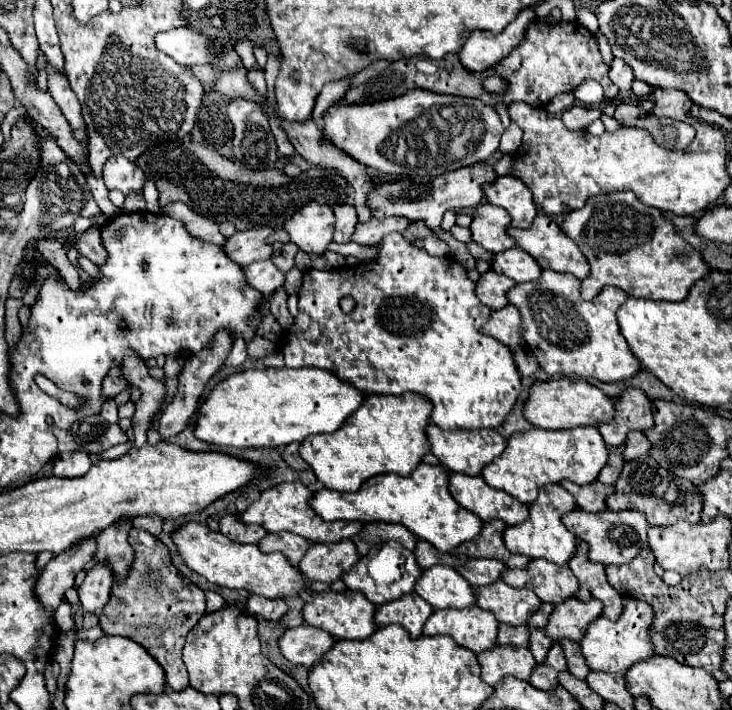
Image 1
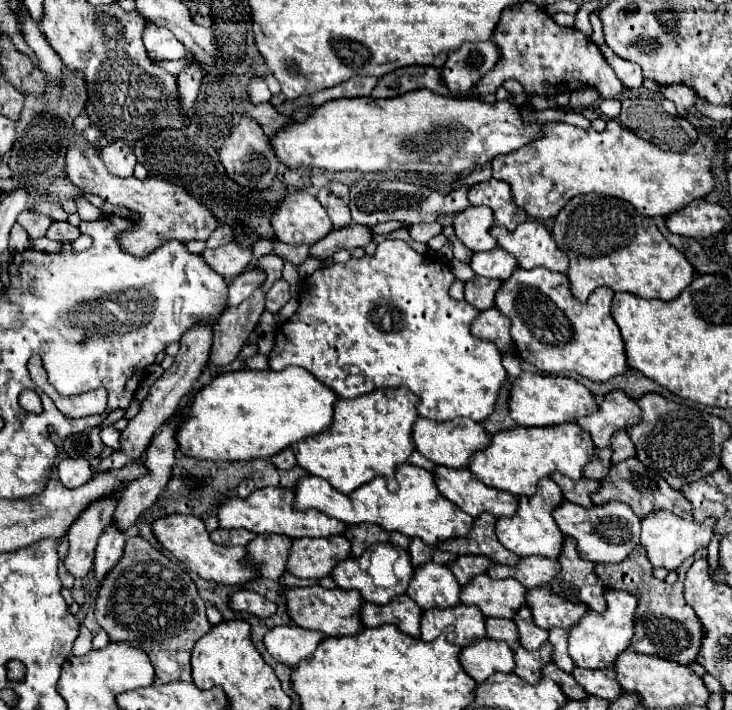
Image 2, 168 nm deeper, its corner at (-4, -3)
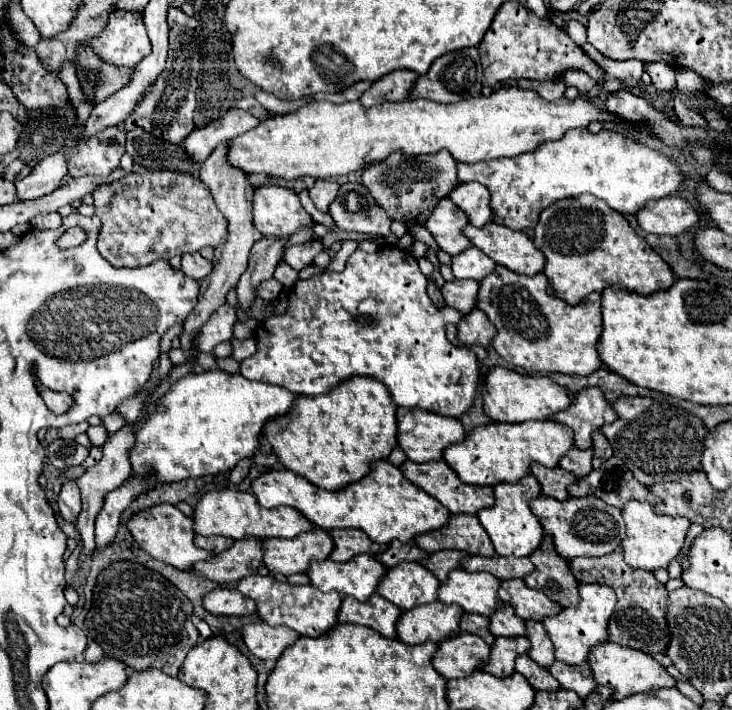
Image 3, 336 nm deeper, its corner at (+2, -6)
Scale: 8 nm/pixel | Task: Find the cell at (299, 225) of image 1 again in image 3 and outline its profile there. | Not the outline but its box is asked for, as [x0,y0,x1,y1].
[253,186,315,238]

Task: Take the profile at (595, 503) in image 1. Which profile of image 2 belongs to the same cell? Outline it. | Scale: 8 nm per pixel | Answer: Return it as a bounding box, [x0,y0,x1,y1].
[551,473,599,509]

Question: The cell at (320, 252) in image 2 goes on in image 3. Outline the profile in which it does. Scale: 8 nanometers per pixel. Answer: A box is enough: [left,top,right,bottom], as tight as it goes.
[285,240,323,272]

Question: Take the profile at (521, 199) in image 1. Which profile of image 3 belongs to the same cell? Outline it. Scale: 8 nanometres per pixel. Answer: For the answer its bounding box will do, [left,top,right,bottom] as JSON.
[449,182,493,228]

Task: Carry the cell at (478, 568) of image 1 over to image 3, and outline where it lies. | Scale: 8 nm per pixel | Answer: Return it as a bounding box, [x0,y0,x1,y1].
[423,550,469,584]

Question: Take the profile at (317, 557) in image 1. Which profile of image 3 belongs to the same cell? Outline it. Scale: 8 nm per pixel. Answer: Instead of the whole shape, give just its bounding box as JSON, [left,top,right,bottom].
[265,528,333,576]

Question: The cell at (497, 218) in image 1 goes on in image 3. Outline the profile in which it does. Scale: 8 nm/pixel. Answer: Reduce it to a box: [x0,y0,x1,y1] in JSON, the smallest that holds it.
[425,198,471,256]

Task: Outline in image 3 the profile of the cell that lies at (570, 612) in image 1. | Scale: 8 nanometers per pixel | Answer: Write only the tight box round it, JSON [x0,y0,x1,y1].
[499,580,563,620]

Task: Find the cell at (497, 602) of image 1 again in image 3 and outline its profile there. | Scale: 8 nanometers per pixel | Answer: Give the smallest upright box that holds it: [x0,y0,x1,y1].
[439,568,501,616]

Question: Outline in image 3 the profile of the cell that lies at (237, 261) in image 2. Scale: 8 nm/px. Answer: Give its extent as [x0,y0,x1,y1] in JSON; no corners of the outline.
[181,252,213,280]

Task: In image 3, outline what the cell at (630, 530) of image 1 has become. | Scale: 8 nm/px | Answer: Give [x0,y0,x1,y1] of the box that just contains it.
[529,496,625,560]

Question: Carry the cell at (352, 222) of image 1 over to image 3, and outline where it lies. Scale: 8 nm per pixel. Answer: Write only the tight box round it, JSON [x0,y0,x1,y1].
[309,180,339,214]

